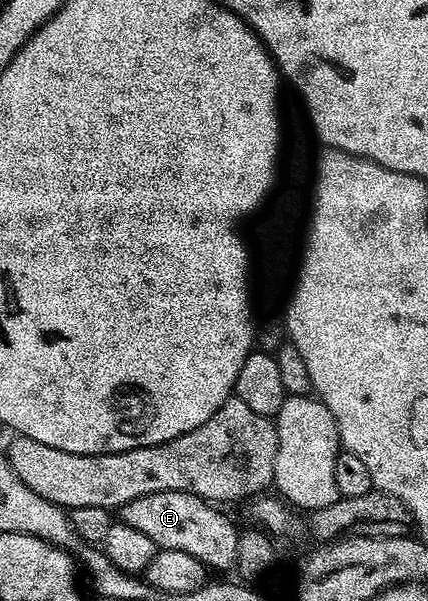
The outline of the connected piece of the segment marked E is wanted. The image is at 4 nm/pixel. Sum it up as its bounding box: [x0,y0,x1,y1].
[119,490,239,571]

